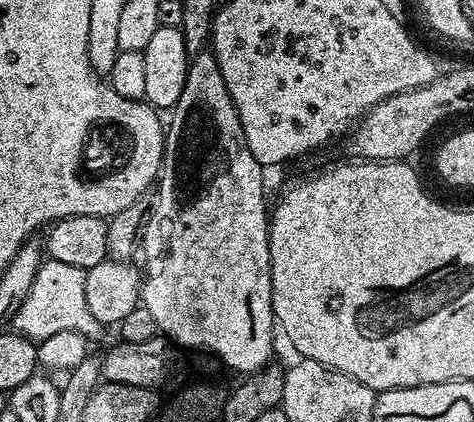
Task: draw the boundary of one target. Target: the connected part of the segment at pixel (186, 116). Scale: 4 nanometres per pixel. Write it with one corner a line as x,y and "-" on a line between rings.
203,49
191,58
190,68
184,81
184,93
180,93
180,101
176,101
169,115
170,123
168,119
168,126
165,128
166,151
162,155
162,169
156,180
158,200
153,200
141,230
140,255
141,258
146,258
144,278
141,280
141,306
146,307
148,313
152,313
152,321
156,321
159,332
171,344
199,347
197,349
199,352
216,356
223,368
231,367
232,370
244,371
243,373
259,372
271,362
270,354
274,351
274,331
276,335
276,320
272,305
272,277
270,276
270,215
268,203
266,207
266,187
262,184
264,168
258,164
256,157
252,157
252,149
248,149
238,110
224,81
219,56
213,50

